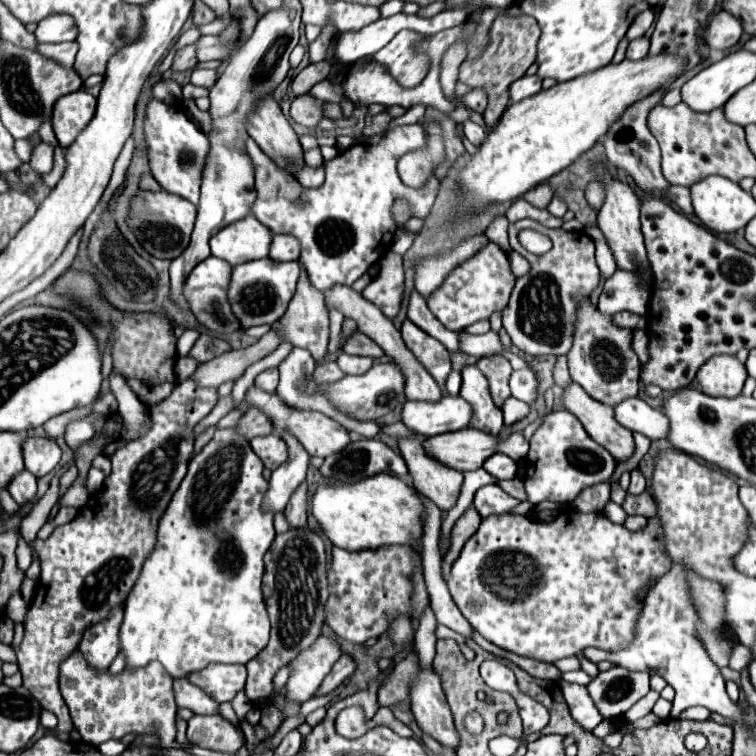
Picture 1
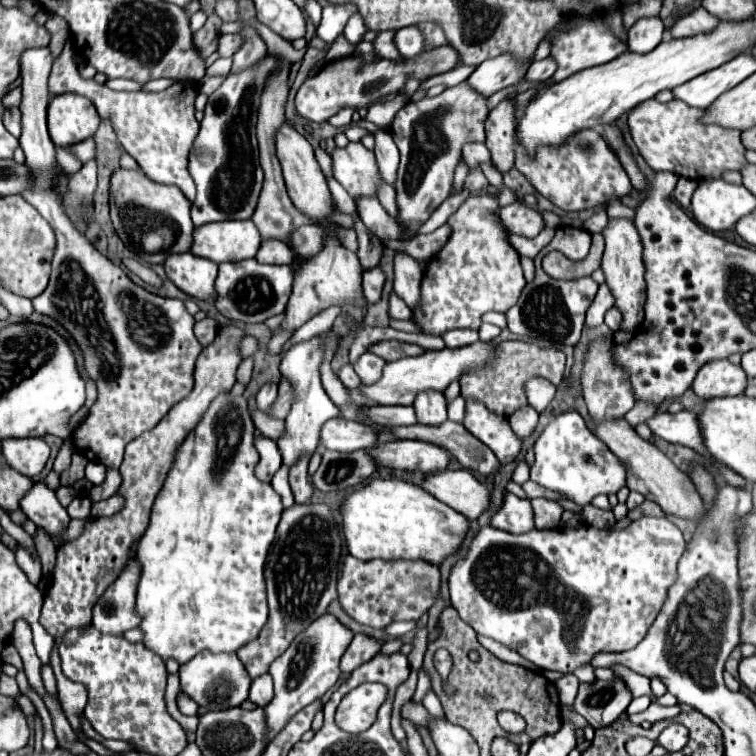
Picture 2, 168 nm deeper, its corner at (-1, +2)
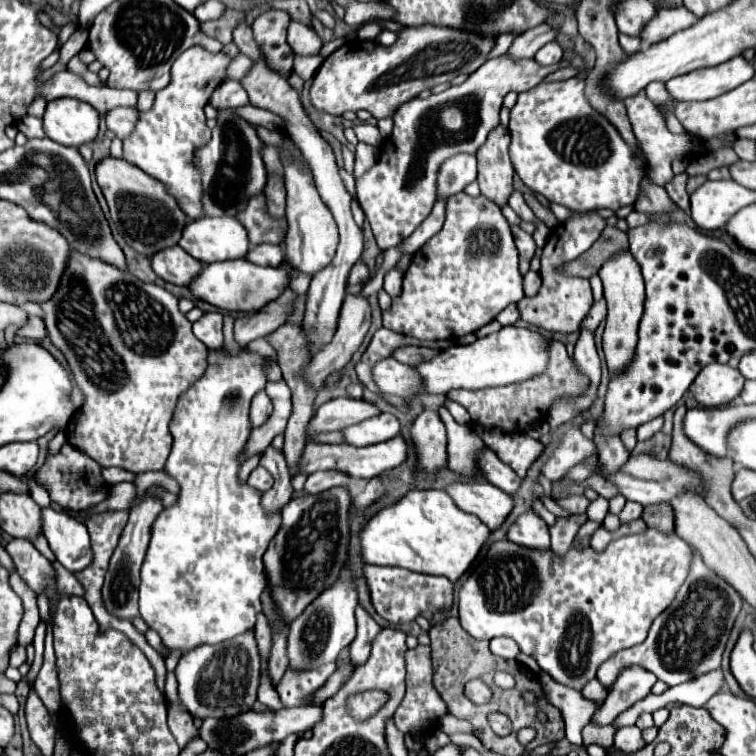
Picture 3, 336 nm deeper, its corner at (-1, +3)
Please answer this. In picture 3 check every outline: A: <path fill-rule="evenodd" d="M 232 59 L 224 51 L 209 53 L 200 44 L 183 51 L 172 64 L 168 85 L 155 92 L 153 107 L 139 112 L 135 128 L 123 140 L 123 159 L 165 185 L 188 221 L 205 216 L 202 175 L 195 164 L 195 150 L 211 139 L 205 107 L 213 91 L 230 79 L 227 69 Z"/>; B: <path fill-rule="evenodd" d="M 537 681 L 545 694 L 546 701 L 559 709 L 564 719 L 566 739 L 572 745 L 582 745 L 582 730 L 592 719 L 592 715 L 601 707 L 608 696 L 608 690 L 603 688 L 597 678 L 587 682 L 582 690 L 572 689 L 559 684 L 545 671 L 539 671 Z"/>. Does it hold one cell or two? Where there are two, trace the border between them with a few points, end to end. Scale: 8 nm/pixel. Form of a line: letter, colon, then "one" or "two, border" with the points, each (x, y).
A: one
B: two, border (581, 690), (580, 692), (588, 700), (596, 701), (600, 704)

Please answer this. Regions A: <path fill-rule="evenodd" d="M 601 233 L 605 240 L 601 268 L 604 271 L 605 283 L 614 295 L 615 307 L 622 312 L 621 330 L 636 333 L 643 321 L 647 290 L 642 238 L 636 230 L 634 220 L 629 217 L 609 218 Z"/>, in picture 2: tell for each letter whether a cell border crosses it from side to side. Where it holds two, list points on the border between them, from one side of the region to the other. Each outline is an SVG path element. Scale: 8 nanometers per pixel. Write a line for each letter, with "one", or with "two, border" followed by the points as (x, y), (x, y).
A: one

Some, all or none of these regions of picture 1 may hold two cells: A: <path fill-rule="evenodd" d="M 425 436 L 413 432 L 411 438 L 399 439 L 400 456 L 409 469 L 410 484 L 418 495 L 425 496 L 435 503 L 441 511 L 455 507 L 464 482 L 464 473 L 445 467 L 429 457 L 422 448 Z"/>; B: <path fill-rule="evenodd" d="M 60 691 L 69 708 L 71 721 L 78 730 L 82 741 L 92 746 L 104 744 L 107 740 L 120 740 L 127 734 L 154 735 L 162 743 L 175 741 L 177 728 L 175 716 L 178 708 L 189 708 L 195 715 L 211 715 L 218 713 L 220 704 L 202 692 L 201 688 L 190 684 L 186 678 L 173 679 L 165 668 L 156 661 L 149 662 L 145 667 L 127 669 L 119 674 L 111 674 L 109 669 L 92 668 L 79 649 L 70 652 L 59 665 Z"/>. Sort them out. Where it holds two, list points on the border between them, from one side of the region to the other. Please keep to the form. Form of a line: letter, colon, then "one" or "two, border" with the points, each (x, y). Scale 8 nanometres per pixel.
A: one
B: two, border (174, 679), (172, 688), (178, 707)

